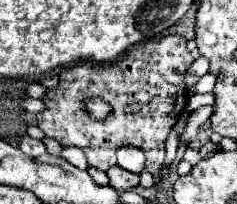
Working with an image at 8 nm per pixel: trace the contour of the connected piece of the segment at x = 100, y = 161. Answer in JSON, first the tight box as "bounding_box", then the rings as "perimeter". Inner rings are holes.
{"bounding_box":[37,35,193,173],"perimeter":[[[163,35],[155,41],[143,41],[125,51],[125,59],[121,61],[111,61],[111,63],[77,63],[73,67],[67,67],[59,73],[59,85],[55,89],[47,89],[43,95],[45,109],[37,115],[37,125],[47,137],[57,139],[63,147],[75,145],[85,151],[87,163],[91,167],[97,167],[101,171],[107,171],[109,167],[115,165],[115,151],[123,145],[135,145],[141,147],[143,153],[147,155],[147,165],[145,169],[151,173],[159,173],[161,163],[165,159],[165,141],[177,123],[181,111],[187,105],[187,85],[185,85],[185,73],[191,67],[193,57],[187,49],[187,41],[181,35]],[[87,97],[101,97],[105,99],[111,107],[113,113],[109,121],[93,121],[85,111],[83,111],[83,101]]]}

